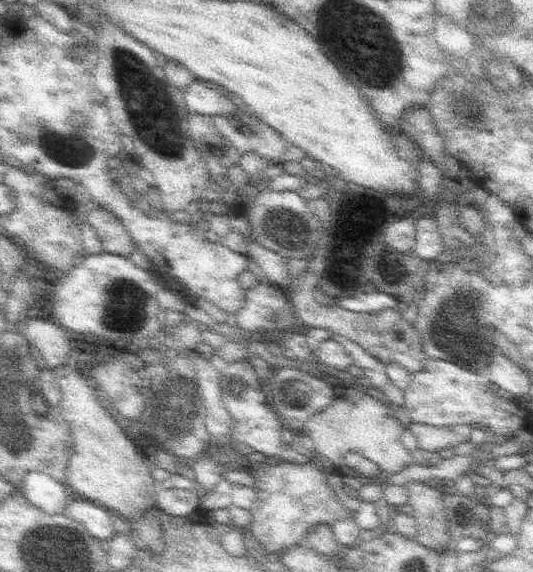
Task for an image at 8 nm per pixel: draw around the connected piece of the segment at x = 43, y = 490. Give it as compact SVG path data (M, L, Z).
M42 473L22 475L20 493L30 501L32 507L44 513L66 513L66 503L72 495L68 495L68 487L58 483L56 479Z

